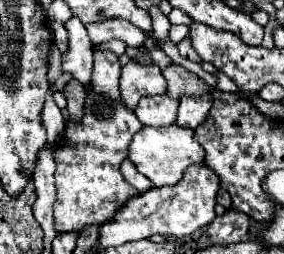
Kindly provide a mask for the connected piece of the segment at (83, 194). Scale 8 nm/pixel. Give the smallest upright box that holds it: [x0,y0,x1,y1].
[54,49,142,231]

